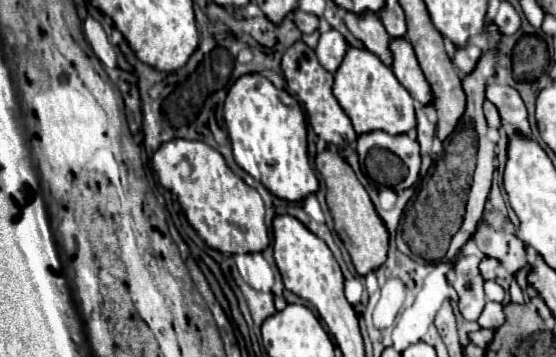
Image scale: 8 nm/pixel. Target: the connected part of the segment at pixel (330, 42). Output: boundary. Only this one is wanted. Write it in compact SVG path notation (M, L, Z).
M329 30L329 32L321 34L317 50L315 50L315 54L319 58L319 64L325 70L329 70L331 74L339 68L345 52L347 52L347 42L337 30Z

